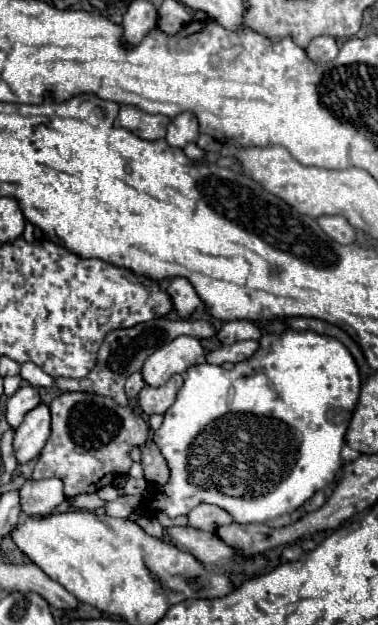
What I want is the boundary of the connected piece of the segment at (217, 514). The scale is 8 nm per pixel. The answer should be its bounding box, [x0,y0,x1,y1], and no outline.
[189,504,233,532]

